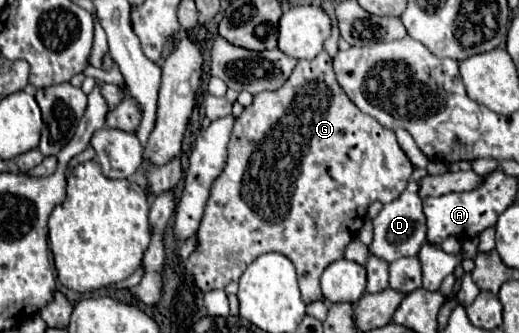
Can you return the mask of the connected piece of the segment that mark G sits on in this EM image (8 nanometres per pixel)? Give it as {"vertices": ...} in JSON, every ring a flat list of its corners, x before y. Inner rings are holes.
{"vertices":[[322,51,318,57,314,57,312,61,298,61,298,65,294,67,290,79,276,91,262,91,254,97,252,105,244,107,242,115,236,119,234,123,234,131,232,131,232,137,230,137,230,143,228,143,228,163,222,171,222,175,214,181,212,185,212,193,210,193,210,199,206,203,206,209,204,209,204,217,202,217,202,223,200,223,200,229,198,229,198,249,188,257,188,263,186,269,192,273,196,285,206,293,206,291,212,291,212,289,224,289,224,285,228,285,230,281,238,281,242,277,242,273,246,271,246,267,262,253,282,253,286,255,296,271,298,271,298,281,300,281,300,293,302,293,302,301,308,305,308,303,314,303,314,301,322,301,324,295,320,291,320,275,322,271,344,257,344,249,346,245,356,239,360,227,364,225,364,215,368,211,368,205,372,201,382,201,382,203,390,203,394,199,398,199,398,195,402,195,402,191,406,189,406,183,412,175,414,167,412,163,408,161,408,157,404,155,404,151,398,147,396,143,396,135,394,131,382,127,376,119,372,119,370,115,358,111,358,107,354,107,354,103,348,99,348,95,342,91,342,87,338,87,338,81,334,77,334,69,332,69,332,59,326,51]]}

